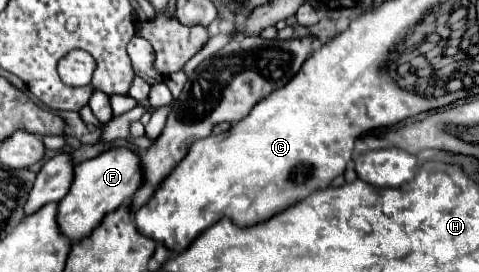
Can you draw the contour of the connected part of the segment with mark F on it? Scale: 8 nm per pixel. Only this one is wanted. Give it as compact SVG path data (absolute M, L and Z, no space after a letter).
M113 147L97 155L95 159L83 161L75 167L75 179L69 193L59 201L59 229L71 243L87 237L107 213L119 209L129 201L135 191L143 185L143 167L139 153L127 147Z

